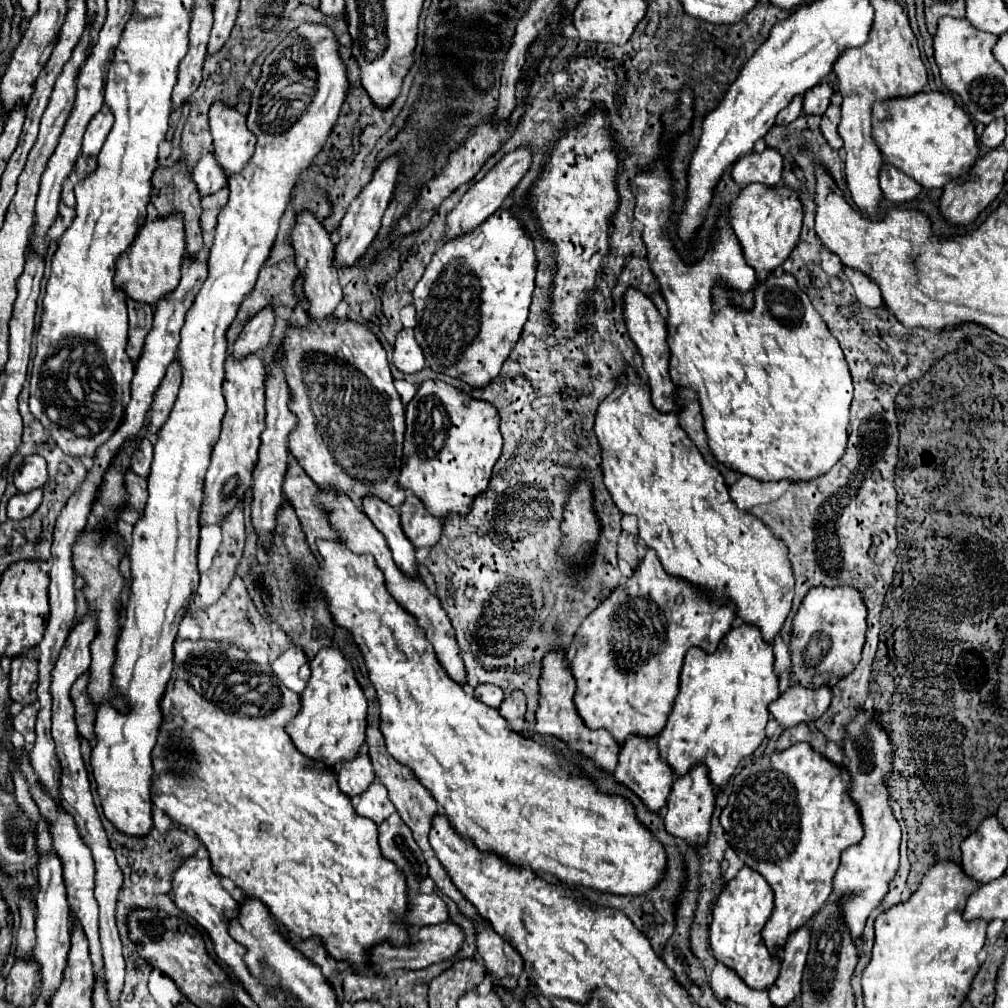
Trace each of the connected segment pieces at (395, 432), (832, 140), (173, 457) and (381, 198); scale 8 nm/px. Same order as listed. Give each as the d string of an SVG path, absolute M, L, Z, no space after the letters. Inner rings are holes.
M312 320L306 330L288 328L282 344L284 372L292 392L290 410L298 416L298 426L290 434L290 452L322 490L336 490L346 496L354 496L354 490L358 490L358 494L366 496L364 514L384 534L392 550L392 558L402 574L406 574L408 578L422 578L418 572L420 566L416 560L416 548L412 548L412 542L408 540L408 536L404 536L404 530L400 528L400 514L398 510L394 510L400 508L400 504L404 504L406 500L406 492L396 484L402 468L402 442L406 424L404 404L394 388L394 376L384 346L366 326L350 320Z
M830 104L828 110L822 114L822 122L820 122L820 130L824 134L824 138L828 140L828 144L836 150L842 148L842 140L838 134L838 122L840 122L840 106L838 104Z
M302 22L278 42L262 64L248 112L248 128L258 138L256 152L242 172L228 178L230 200L218 216L216 236L208 258L208 278L188 310L186 324L180 332L182 342L176 354L180 362L174 360L168 366L150 406L148 434L162 430L154 444L154 462L148 476L150 498L142 516L144 520L134 526L134 544L130 550L132 582L122 628L118 628L116 612L126 584L124 576L118 572L124 538L112 534L100 544L100 536L96 536L100 534L96 532L100 528L94 526L80 534L74 544L74 570L86 576L84 594L88 598L88 608L98 612L98 636L92 642L92 678L88 684L92 702L96 706L100 704L94 728L96 744L92 748L92 772L98 784L104 816L116 824L120 832L130 836L144 836L152 828L150 752L162 722L160 696L164 696L164 688L172 676L172 648L178 624L186 616L200 580L196 550L200 540L204 474L226 412L222 394L224 360L228 354L226 330L244 296L256 286L258 272L276 242L280 218L286 212L292 190L300 174L312 166L314 158L324 148L324 142L340 116L346 92L348 76L340 56L340 42L326 24ZM116 698L124 700L128 708L126 712L120 712L114 706Z
M396 156L386 158L378 170L374 172L372 180L368 186L364 186L364 190L356 196L356 200L350 204L346 216L342 218L340 226L338 226L338 234L340 234L340 242L334 246L334 266L338 268L350 268L354 266L370 248L370 244L374 242L378 230L380 230L380 220L384 216L384 210L388 208L394 184L396 184L396 174L398 174L398 166L400 160Z

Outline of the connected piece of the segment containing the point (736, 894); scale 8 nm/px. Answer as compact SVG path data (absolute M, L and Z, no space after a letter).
M744 866L738 876L726 882L718 900L712 906L712 924L710 924L710 950L712 956L734 968L734 972L754 990L768 990L780 972L780 948L770 952L762 938L762 926L774 908L774 892L768 882L752 868Z

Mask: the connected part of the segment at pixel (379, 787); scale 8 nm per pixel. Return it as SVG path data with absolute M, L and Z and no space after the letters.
M374 780L360 796L352 796L352 806L360 816L366 816L376 824L380 824L394 812L394 804L390 802L384 784L380 784L378 780Z

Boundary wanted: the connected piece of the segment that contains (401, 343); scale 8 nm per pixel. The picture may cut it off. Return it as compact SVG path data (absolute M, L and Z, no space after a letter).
M404 328L396 338L394 366L404 374L414 374L424 368L424 354L422 348L416 344L412 328Z

